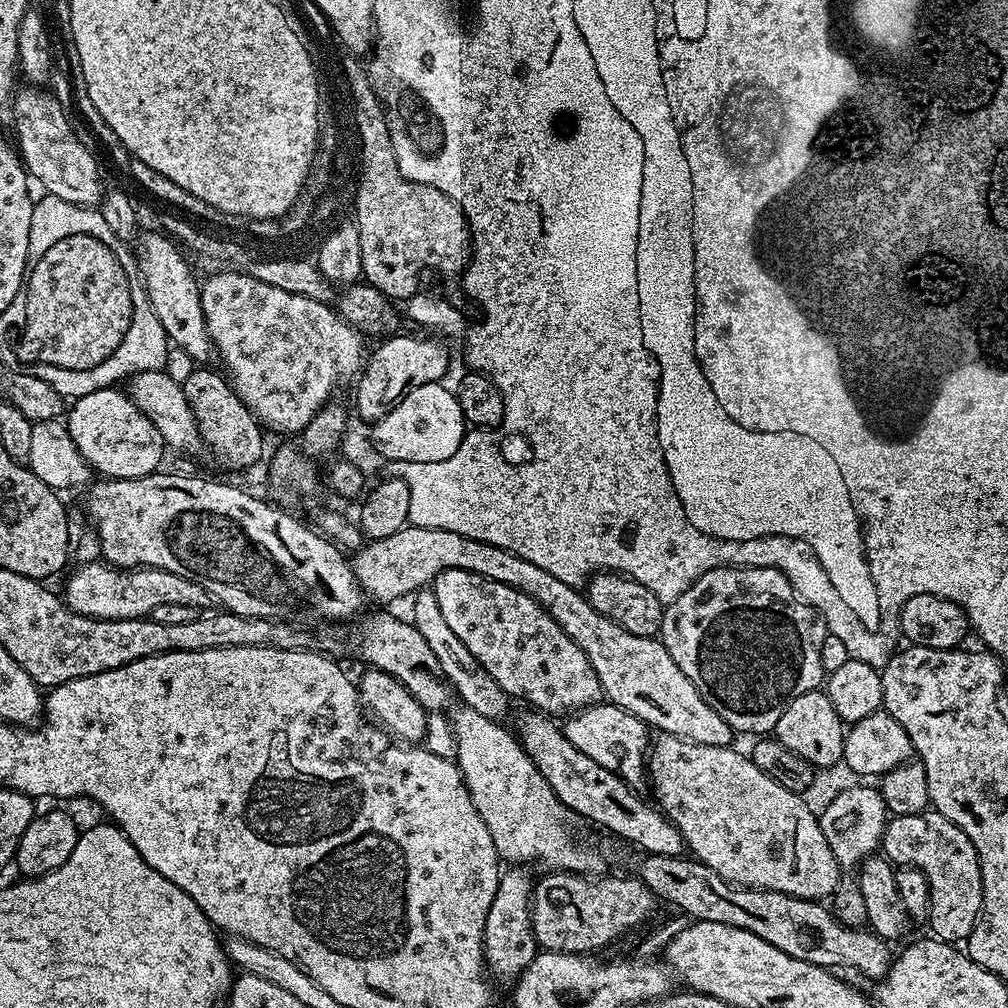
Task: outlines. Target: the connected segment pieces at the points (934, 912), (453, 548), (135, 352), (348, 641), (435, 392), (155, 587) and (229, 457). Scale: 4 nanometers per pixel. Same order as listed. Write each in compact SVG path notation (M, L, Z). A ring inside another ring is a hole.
M935 810L892 816L888 825L884 827L882 852L893 865L917 868L922 870L922 874L926 874L926 882L930 882L930 914L926 924L927 927L932 927L931 935L935 939L949 942L967 941L984 905L980 859L967 834L958 826L954 826L954 822L947 820L941 812Z
M405 526L398 530L398 534L390 534L390 538L381 540L368 540L361 543L360 547L351 553L350 563L352 572L364 591L365 597L372 600L400 600L411 597L421 591L425 586L431 585L438 574L446 570L470 570L474 574L482 574L494 582L502 582L511 588L519 588L528 596L534 598L564 630L574 642L590 658L590 666L594 666L594 672L598 674L601 693L611 703L625 708L630 714L634 714L645 724L661 733L676 736L679 740L698 742L702 746L729 747L733 743L734 729L698 694L694 682L678 670L678 662L670 658L666 646L659 639L651 636L639 636L630 634L622 626L618 626L610 618L598 614L594 606L590 606L587 595L583 591L566 586L566 582L558 582L554 574L542 570L542 566L534 566L534 562L526 562L526 558L518 558L510 550L499 548L486 542L478 542L478 538L466 538L462 534L454 534L454 530L434 530L433 528L414 528Z
M85 206L80 214L80 234L88 236L88 232L92 232L98 238L106 238L108 242L116 244L116 250L120 252L120 256L124 258L124 264L128 266L128 272L134 274L134 298L136 298L136 310L134 310L134 326L126 338L126 342L116 350L116 354L110 358L108 364L104 364L102 368L96 368L88 374L70 374L64 370L56 370L56 374L50 374L48 368L36 368L34 370L34 378L42 378L42 382L50 382L50 386L54 386L54 390L58 390L58 394L65 398L75 398L77 396L85 396L99 388L111 388L119 385L121 382L127 381L129 378L136 376L139 372L146 370L161 370L168 360L168 348L170 349L170 341L168 335L162 330L162 322L158 322L158 314L154 314L154 310L148 301L148 291L144 289L144 282L140 278L140 270L136 263L135 255L130 251L129 245L125 241L119 240L115 236L114 231L110 230L109 224L102 218L102 214L95 207Z
M372 612L369 616L363 616L350 623L332 622L321 627L315 633L315 647L325 654L365 660L375 671L390 674L429 714L440 712L443 708L451 709L454 704L452 686L442 674L442 666L438 666L438 658L434 658L426 638L418 634L416 627L407 619L399 620L388 612Z
M437 382L411 388L399 404L371 425L372 441L385 461L442 462L458 450L466 431L466 421L455 391L444 386Z
M107 562L81 563L67 573L62 599L70 610L99 620L148 618L158 606L190 606L197 610L213 607L213 597L198 582L170 574L161 568L115 568ZM72 572L72 573L71 573ZM209 607L209 608L208 608Z
M196 366L188 377L183 377L186 402L191 404L200 439L216 455L220 464L228 468L248 468L264 452L262 425L256 415L238 398L231 383L212 366Z

